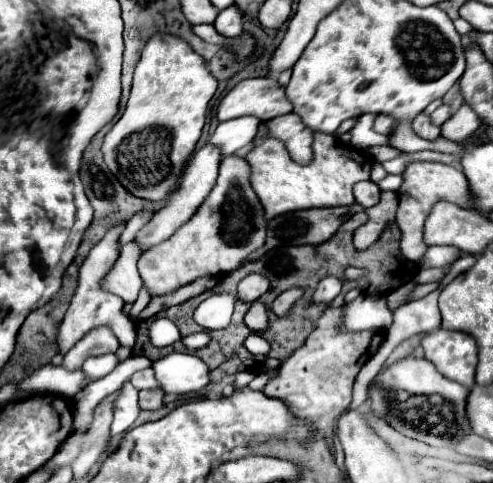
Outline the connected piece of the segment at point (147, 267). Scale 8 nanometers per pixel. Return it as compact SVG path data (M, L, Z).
M227 156L219 166L219 178L195 216L185 222L167 242L153 246L139 258L139 274L151 298L175 292L201 276L229 274L245 264L251 252L265 242L267 220L263 206L249 182L251 168L243 156Z

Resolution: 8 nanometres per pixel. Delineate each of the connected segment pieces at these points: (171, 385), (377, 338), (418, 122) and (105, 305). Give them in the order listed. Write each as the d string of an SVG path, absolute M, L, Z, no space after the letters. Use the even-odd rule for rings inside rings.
M171 352L151 362L151 368L159 386L171 394L199 392L209 384L207 366L197 356L187 352Z
M327 306L305 344L283 362L279 376L263 388L267 398L281 400L295 418L307 420L317 434L325 436L329 444L333 438L333 420L349 408L353 382L361 366L377 352L385 338L385 334L379 330L347 332L341 328L341 318L343 308Z
M419 112L415 118L413 118L413 122L411 122L411 128L413 128L413 132L417 134L417 136L421 136L421 138L435 138L437 136L437 126L431 122L431 118L427 116L427 114L423 114L423 112Z
M115 226L115 230L109 230L103 238L103 242L95 244L93 250L89 252L87 260L83 262L81 266L81 272L79 272L79 286L77 286L77 292L71 300L71 306L59 326L59 336L57 336L57 344L59 344L59 352L65 354L79 338L83 338L83 334L87 334L87 330L93 330L95 326L101 326L101 324L109 324L111 330L131 330L131 320L127 316L123 316L121 308L123 308L123 300L119 296L113 296L109 292L105 292L101 288L101 278L111 270L111 266L115 264L115 260L119 258L119 246L117 246L117 240L121 236L125 226Z

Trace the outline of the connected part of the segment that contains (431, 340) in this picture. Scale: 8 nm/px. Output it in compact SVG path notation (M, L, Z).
M443 330L425 334L421 340L425 358L431 360L437 370L467 388L475 386L477 368L477 344L469 334Z

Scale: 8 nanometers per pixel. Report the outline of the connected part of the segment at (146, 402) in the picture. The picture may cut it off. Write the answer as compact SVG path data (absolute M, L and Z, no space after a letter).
M161 388L157 390L141 390L139 392L139 406L143 410L157 410L163 406L163 396L165 392Z

